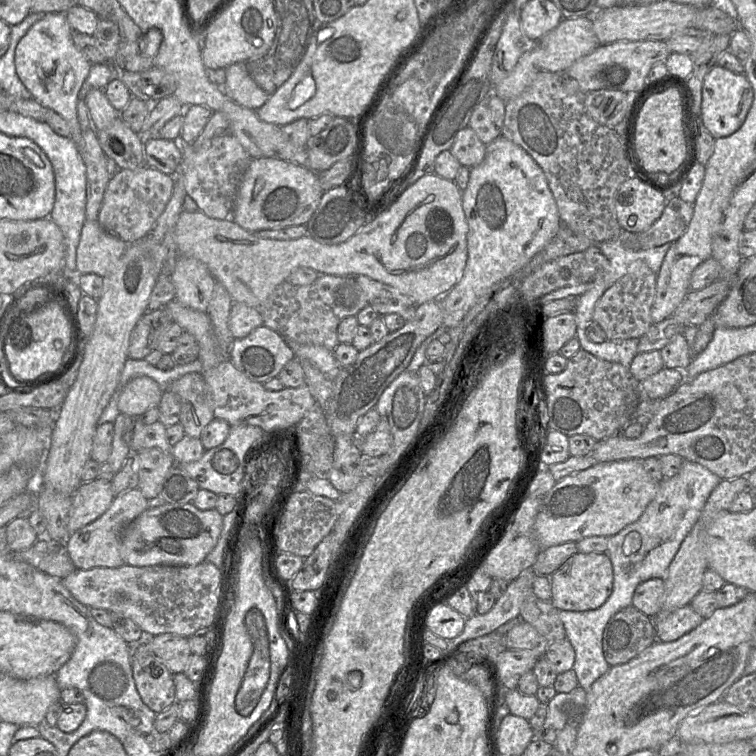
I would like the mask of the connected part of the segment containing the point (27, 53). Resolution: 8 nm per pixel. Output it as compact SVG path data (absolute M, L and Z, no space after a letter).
M45 13L19 41L14 61L16 73L32 98L61 115L70 127L70 139L76 145L80 145L82 130L77 118L76 105L79 100L78 93L89 75L92 64L76 49L72 34L73 29L65 13Z

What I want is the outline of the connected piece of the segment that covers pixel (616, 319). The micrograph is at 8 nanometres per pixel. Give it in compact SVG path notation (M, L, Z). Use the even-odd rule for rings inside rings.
M642 260L628 267L628 273L609 287L594 309L593 321L604 330L607 340L639 339L653 324L651 310L657 292L657 274Z

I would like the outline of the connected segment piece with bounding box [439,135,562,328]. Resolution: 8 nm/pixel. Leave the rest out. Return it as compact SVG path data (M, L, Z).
M500 135L486 146L486 155L483 162L470 169L468 185L462 192L462 207L468 224L467 263L462 279L446 295L439 299L443 313L442 326L446 328L452 328L459 324L481 296L484 296L486 293L494 293L502 284L505 284L514 274L521 270L537 253L546 247L562 226L555 198L549 188L547 178L542 168L523 148L506 139L503 135Z

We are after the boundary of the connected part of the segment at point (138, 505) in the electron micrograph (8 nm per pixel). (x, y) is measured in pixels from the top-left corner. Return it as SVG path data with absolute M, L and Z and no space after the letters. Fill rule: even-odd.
M138 488L116 496L105 513L70 536L67 549L75 567L80 570L89 570L100 567L117 568L125 565L120 554L123 532L148 508L148 500Z

